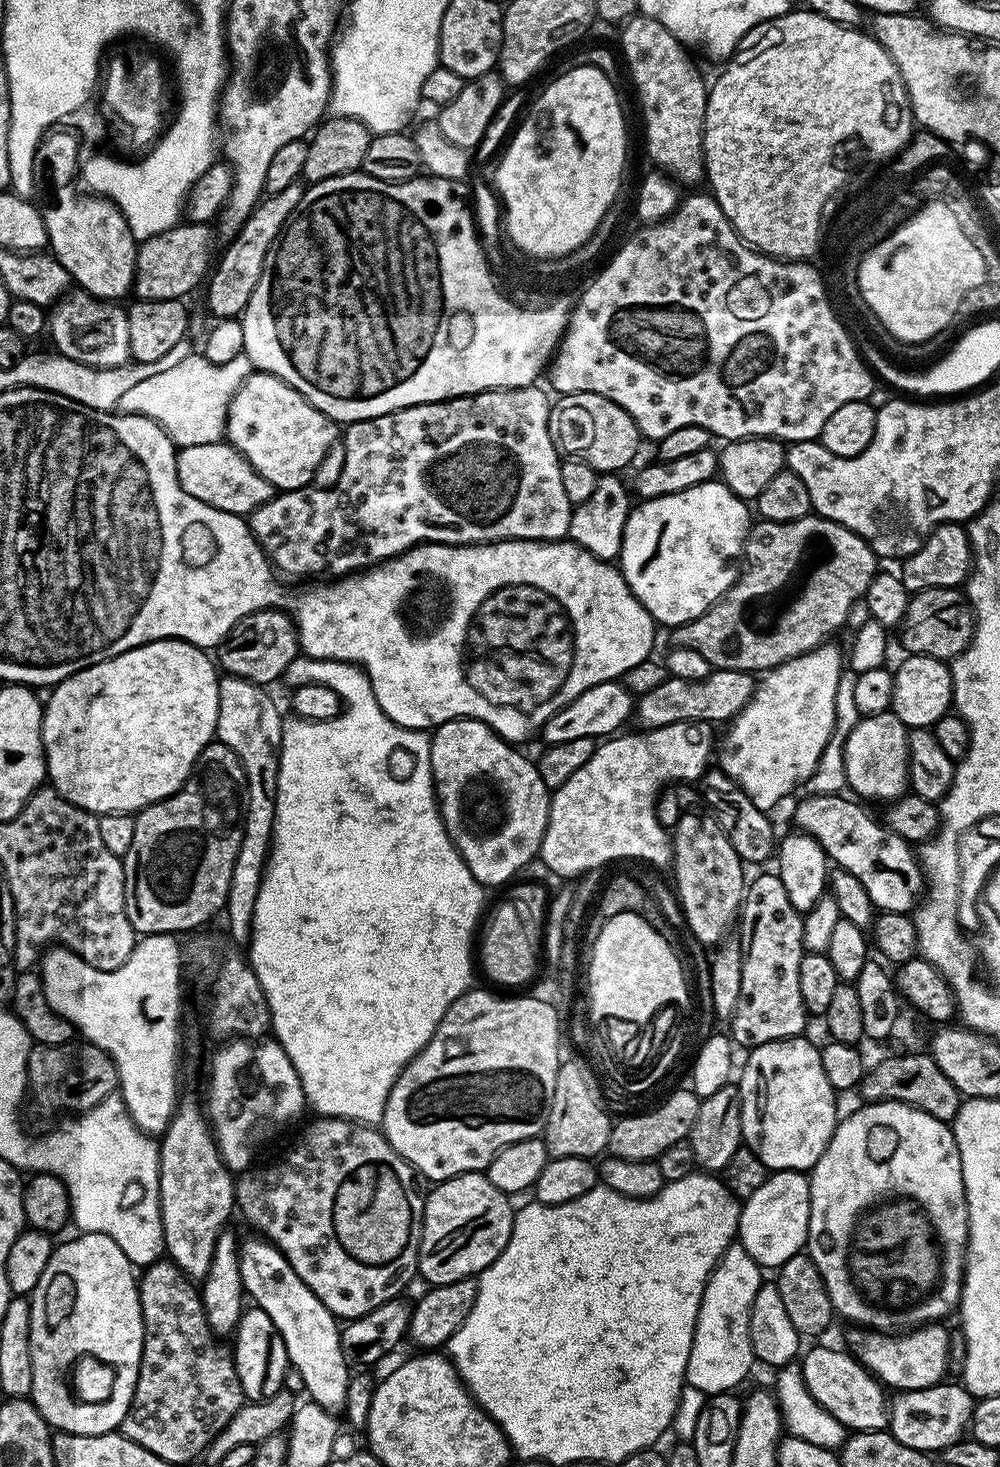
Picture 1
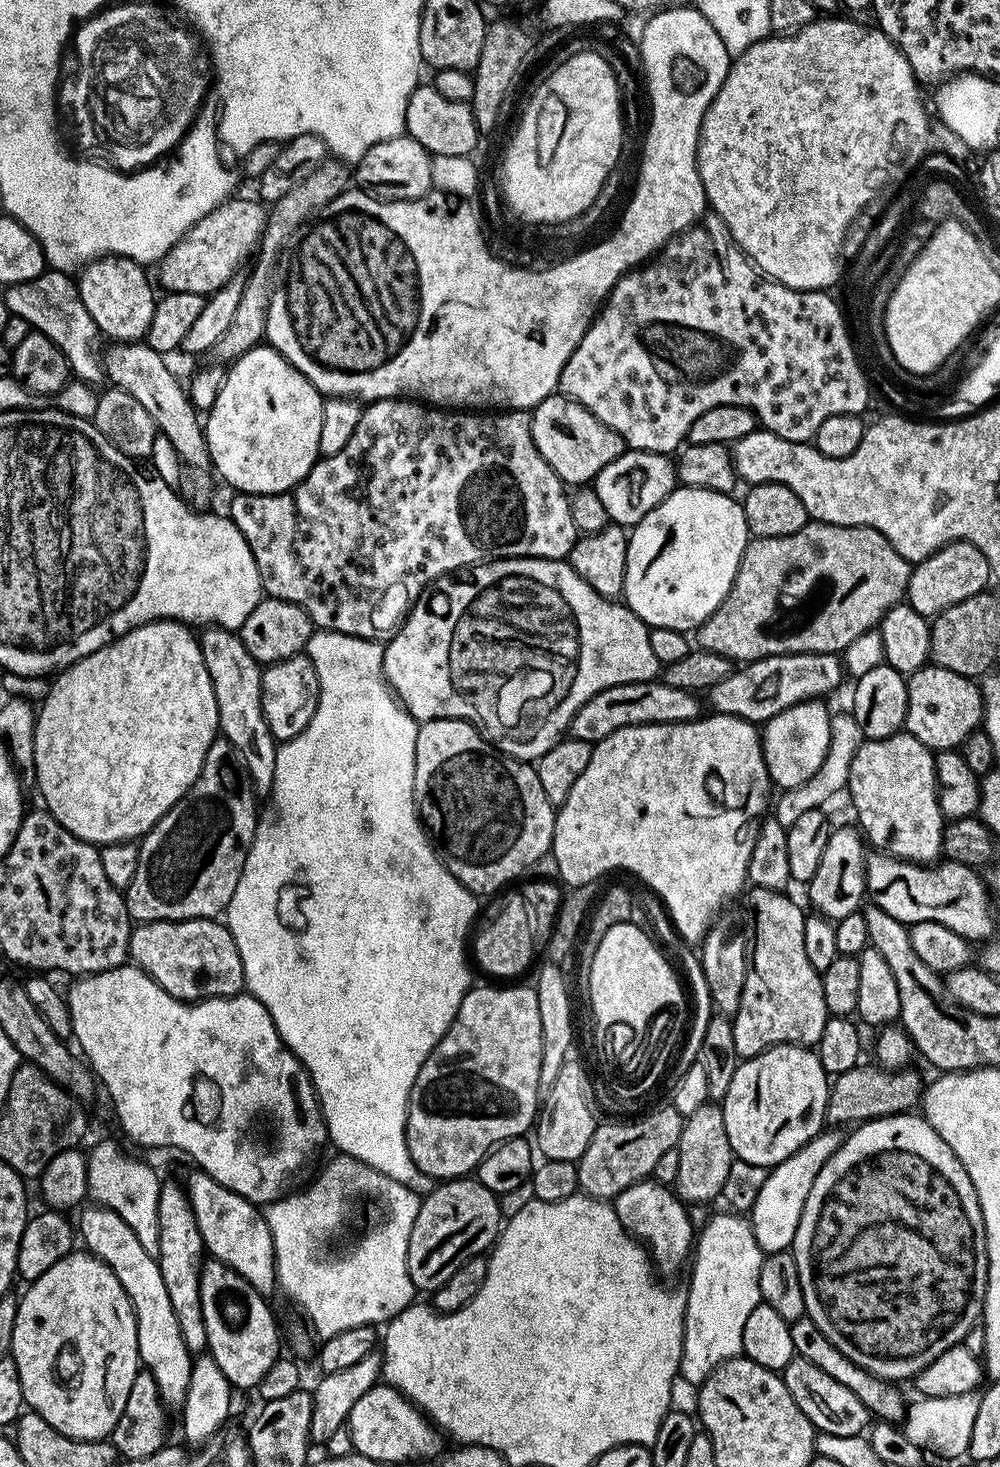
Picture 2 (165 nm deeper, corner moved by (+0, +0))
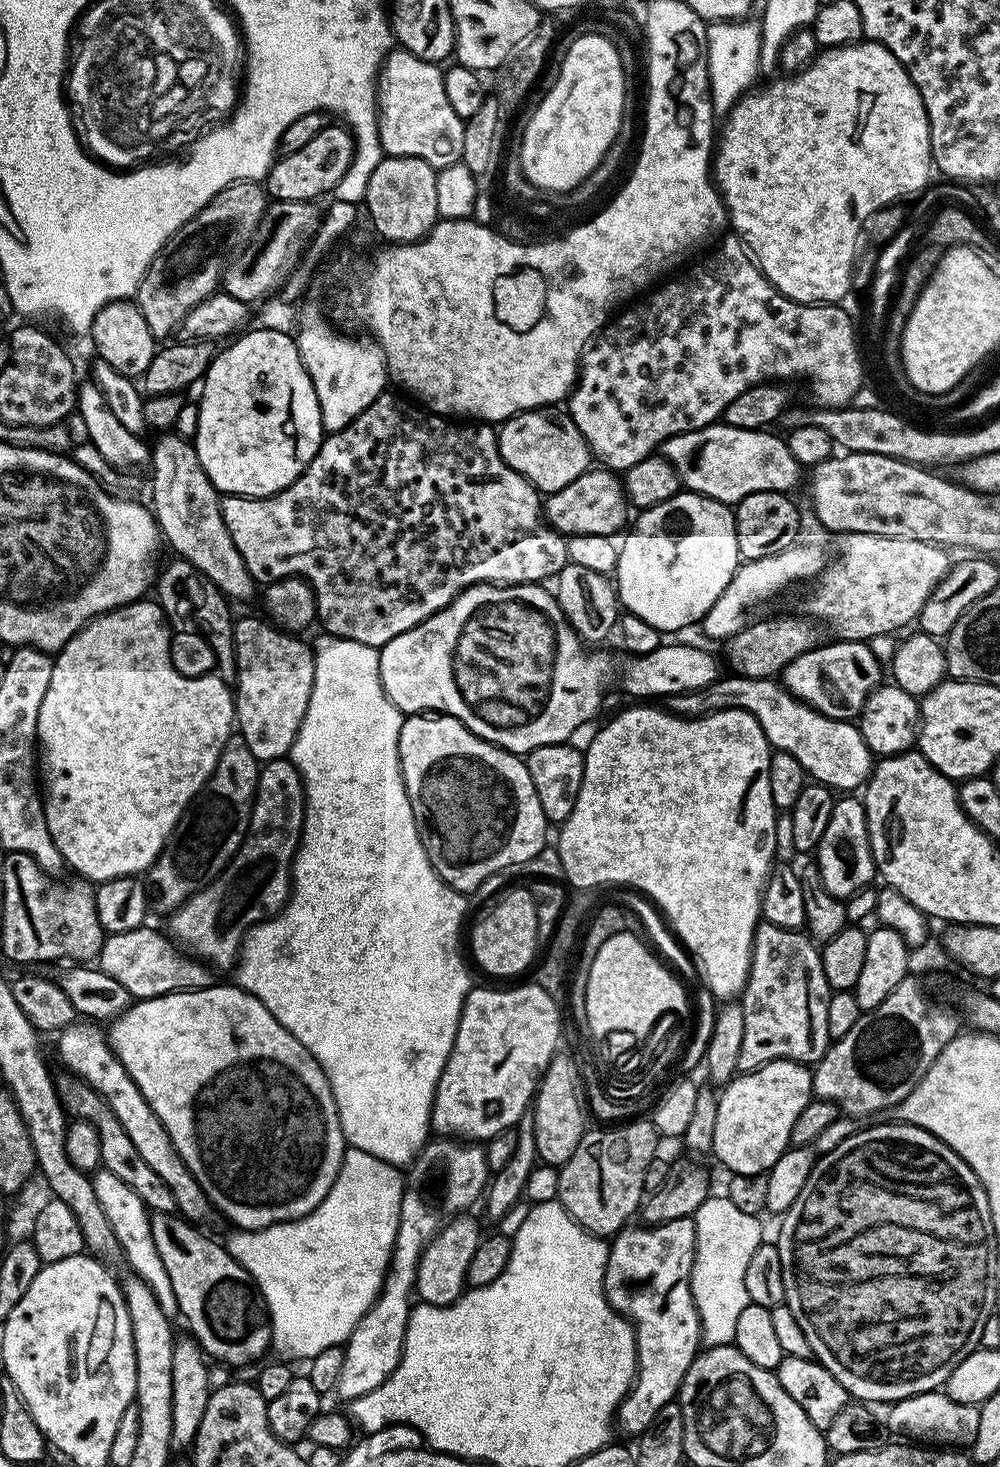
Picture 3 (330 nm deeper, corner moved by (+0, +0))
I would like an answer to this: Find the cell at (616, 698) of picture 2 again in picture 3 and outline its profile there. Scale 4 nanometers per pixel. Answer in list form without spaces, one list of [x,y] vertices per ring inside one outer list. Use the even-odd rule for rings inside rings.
[[[728,674],[725,680],[724,677],[717,678],[713,684],[698,692],[680,692],[676,696],[667,697],[666,708],[678,716],[689,718],[708,716],[711,712],[731,708],[749,712],[758,722],[758,726],[762,726],[769,744],[776,752],[785,752],[798,758],[805,773],[815,783],[826,784],[840,794],[852,794],[863,789],[868,783],[868,777],[872,775],[873,754],[853,721],[835,720],[814,710],[790,695],[783,683],[775,679],[759,680]]]

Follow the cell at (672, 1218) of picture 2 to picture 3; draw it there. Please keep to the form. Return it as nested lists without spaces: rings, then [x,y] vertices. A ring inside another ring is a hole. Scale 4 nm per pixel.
[[[693,1217],[678,1218],[674,1222],[639,1226],[625,1226],[611,1237],[608,1244],[608,1261],[604,1271],[604,1293],[610,1306],[631,1324],[636,1335],[636,1378],[624,1396],[614,1417],[615,1423],[631,1438],[639,1437],[654,1422],[654,1414],[662,1406],[677,1399],[686,1370],[701,1351],[700,1319],[692,1297],[692,1263],[696,1253],[696,1221]]]

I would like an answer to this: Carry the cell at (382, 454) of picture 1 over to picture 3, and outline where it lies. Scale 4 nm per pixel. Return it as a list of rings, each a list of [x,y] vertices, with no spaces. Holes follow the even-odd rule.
[[[403,395],[400,396],[379,396],[373,404],[366,406],[366,410],[362,410],[362,414],[358,414],[358,418],[354,418],[354,422],[350,422],[350,426],[325,435],[318,454],[314,454],[304,473],[280,492],[259,498],[225,495],[220,502],[226,530],[230,530],[230,538],[234,538],[234,546],[238,546],[238,554],[242,554],[253,580],[264,586],[273,584],[276,580],[285,580],[288,576],[299,576],[300,579],[307,580],[316,595],[316,615],[319,623],[324,623],[323,631],[329,636],[340,636],[343,640],[368,644],[373,650],[383,648],[386,642],[398,638],[398,634],[406,634],[406,630],[418,626],[435,612],[441,612],[459,592],[466,591],[470,586],[548,582],[548,579],[551,581],[556,578],[570,563],[567,539],[548,523],[542,507],[541,493],[536,491],[525,476],[506,466],[500,453],[497,429],[491,423],[457,422],[447,416],[427,411],[409,402]]]

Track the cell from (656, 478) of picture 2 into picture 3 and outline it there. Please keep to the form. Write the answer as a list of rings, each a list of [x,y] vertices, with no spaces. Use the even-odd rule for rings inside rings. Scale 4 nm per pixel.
[[[596,466],[583,472],[581,476],[574,478],[574,482],[570,482],[570,486],[551,493],[543,501],[542,507],[548,523],[565,537],[582,534],[615,537],[616,531],[624,523],[625,525],[629,523],[630,505],[628,497],[624,495],[621,477],[603,466]]]

